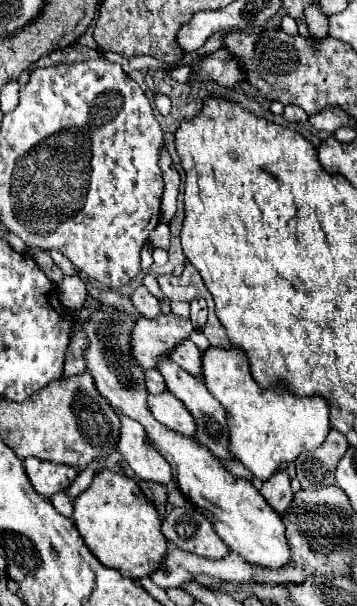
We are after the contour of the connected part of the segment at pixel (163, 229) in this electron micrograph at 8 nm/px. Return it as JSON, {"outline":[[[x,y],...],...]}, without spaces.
{"outline":[[[158,224],[158,228],[150,234],[150,244],[154,246],[154,248],[164,248],[164,250],[168,250],[170,248],[170,226],[168,224]]]}

